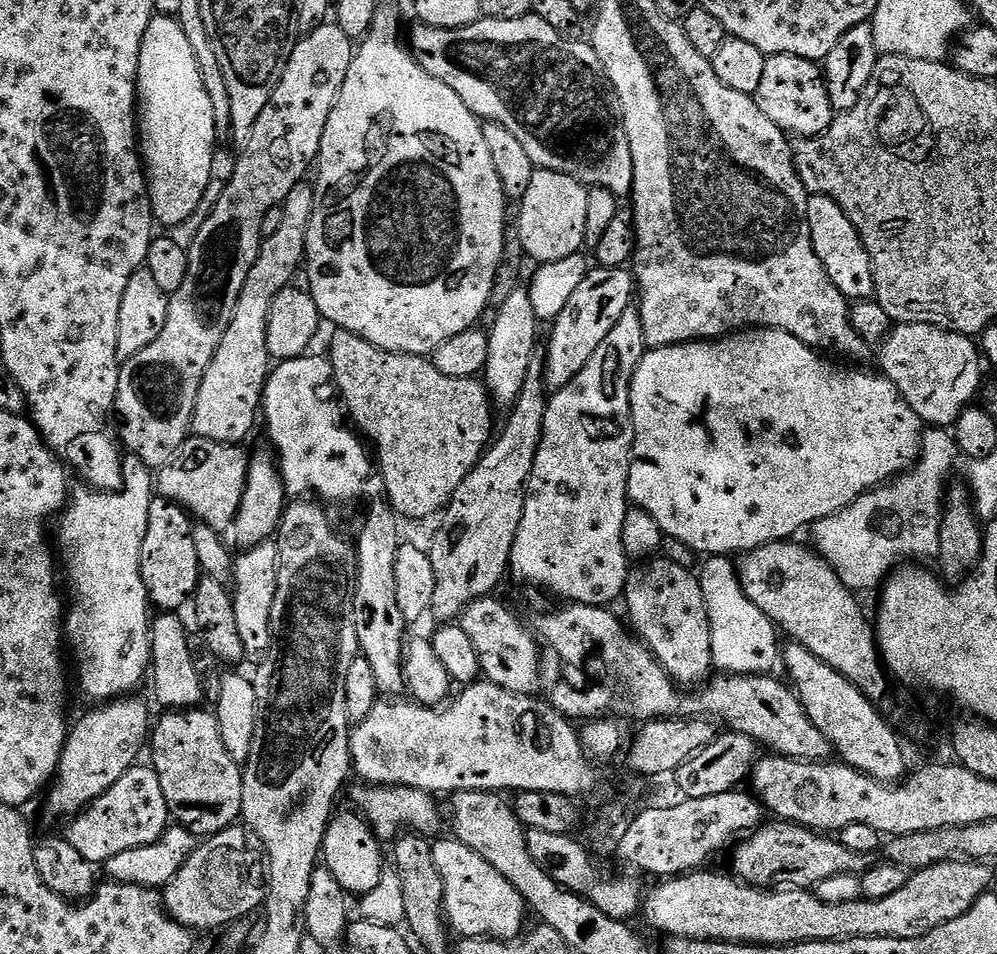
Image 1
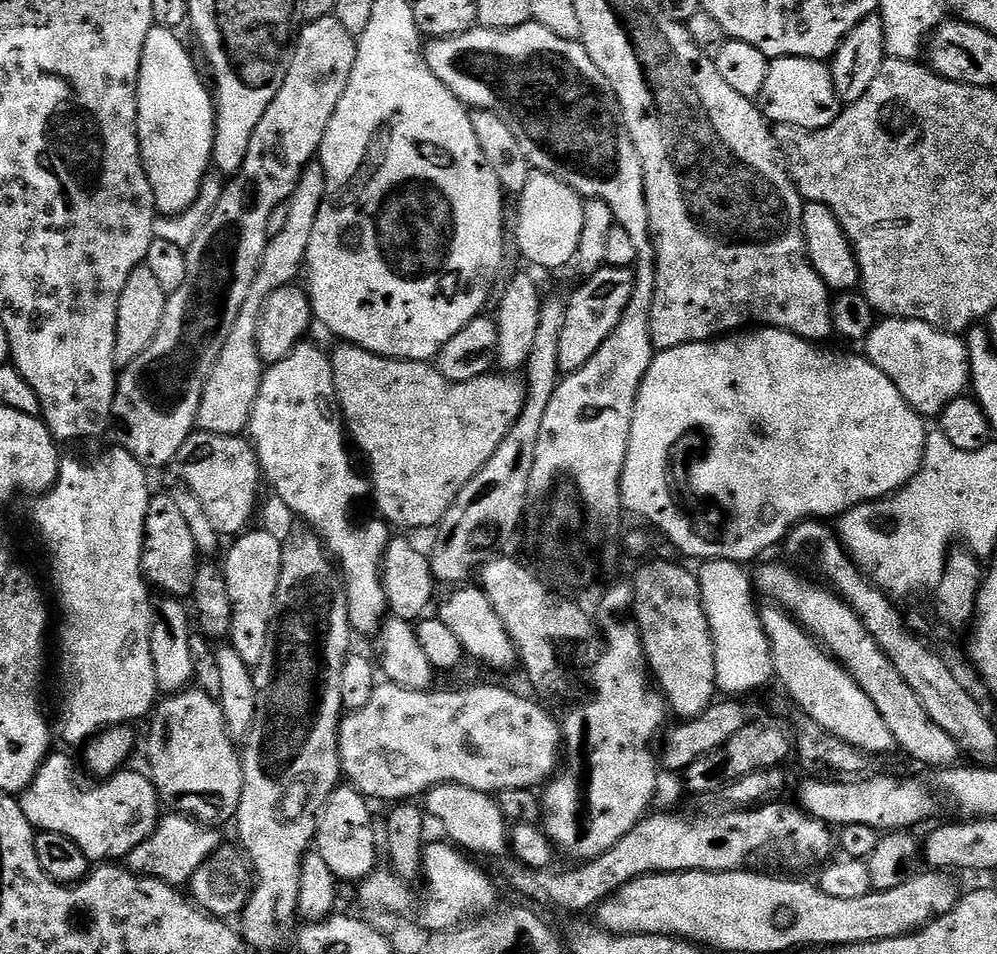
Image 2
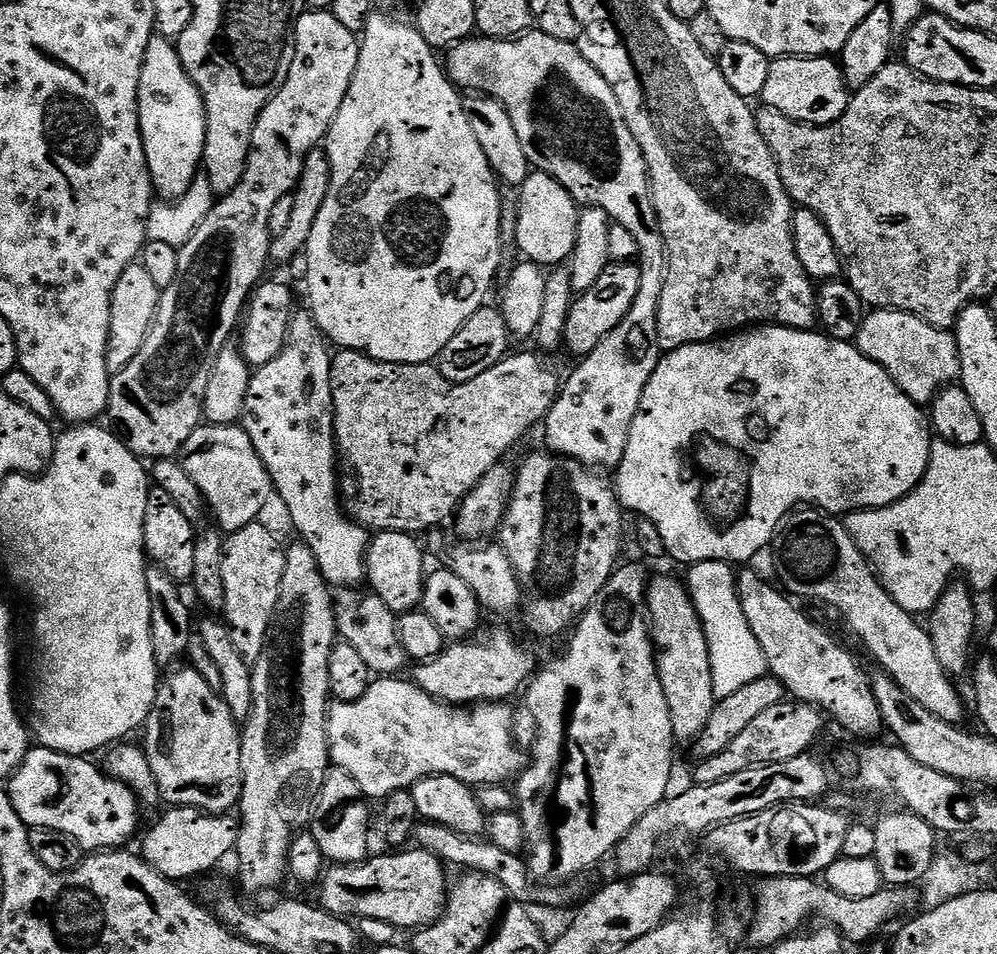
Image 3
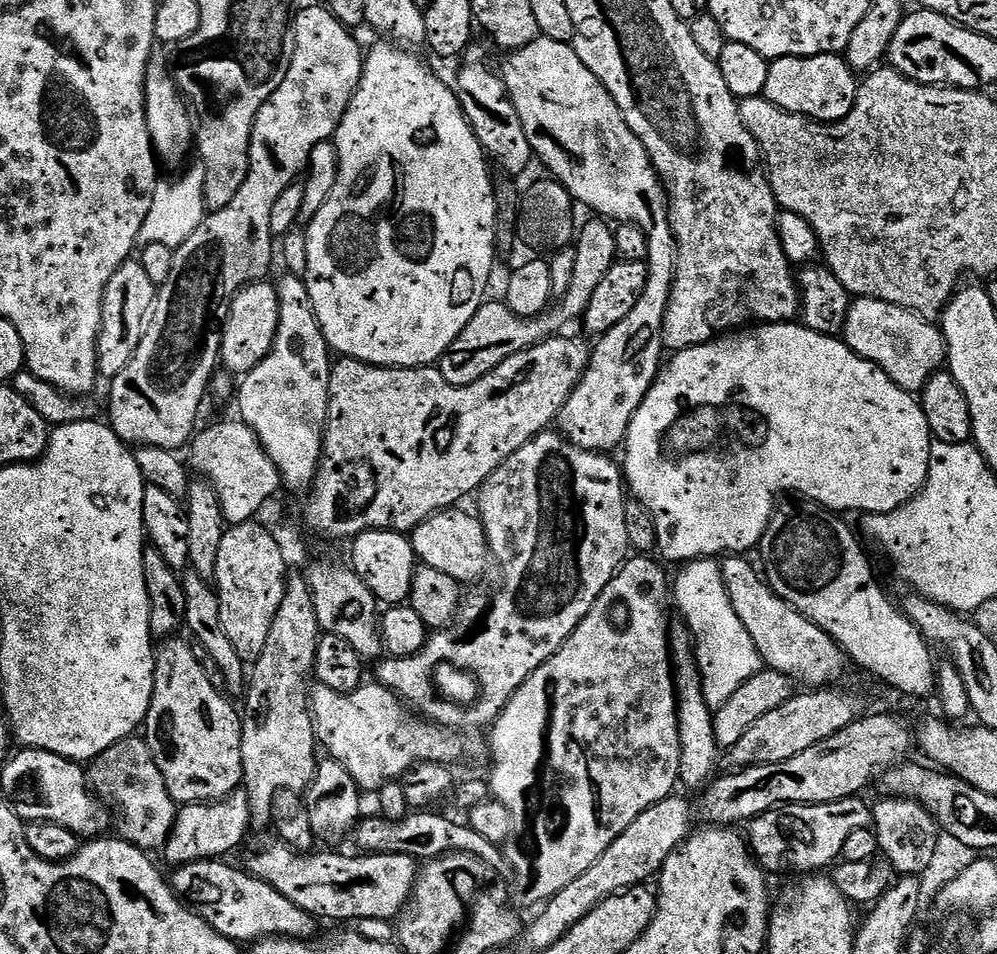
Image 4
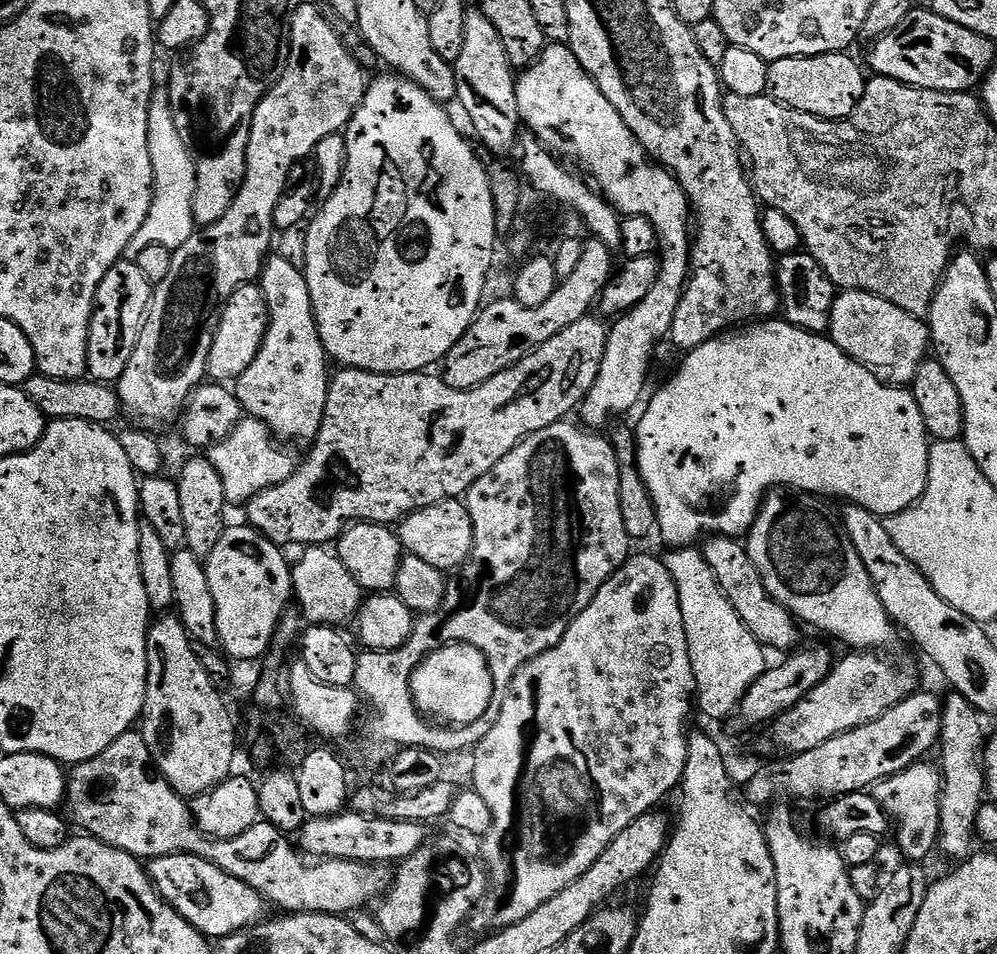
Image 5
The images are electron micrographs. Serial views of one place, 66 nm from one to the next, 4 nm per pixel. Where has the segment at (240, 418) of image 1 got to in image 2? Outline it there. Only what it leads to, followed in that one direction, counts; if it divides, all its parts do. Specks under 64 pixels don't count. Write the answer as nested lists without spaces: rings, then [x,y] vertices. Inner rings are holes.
[[[318,162],[308,164],[286,201],[290,210],[286,217],[286,227],[280,233],[268,237],[258,274],[254,274],[254,282],[250,282],[250,294],[246,294],[246,302],[242,302],[242,310],[238,310],[238,318],[222,346],[222,354],[208,375],[196,415],[196,428],[199,431],[223,436],[247,433],[250,414],[254,410],[254,398],[258,398],[260,383],[266,371],[256,345],[256,330],[260,314],[264,310],[264,300],[270,298],[274,290],[293,283],[297,279],[296,275],[305,271],[310,234],[314,234],[314,222],[318,222],[318,210],[325,194],[326,174],[323,166]]]

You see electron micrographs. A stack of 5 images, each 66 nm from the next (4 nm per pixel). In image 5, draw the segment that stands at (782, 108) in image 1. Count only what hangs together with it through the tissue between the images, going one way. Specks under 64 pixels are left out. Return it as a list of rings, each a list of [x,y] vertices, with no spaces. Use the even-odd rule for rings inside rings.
[[[831,52],[821,56],[799,56],[773,60],[768,65],[768,92],[780,104],[823,120],[845,120],[862,102],[868,80],[865,69],[851,60],[851,55]]]

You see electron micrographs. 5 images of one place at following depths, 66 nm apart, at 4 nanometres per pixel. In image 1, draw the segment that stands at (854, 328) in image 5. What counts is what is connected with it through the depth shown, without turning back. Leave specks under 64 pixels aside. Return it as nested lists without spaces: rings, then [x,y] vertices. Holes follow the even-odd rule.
[[[896,324],[884,339],[884,343],[879,345],[878,352],[880,352],[879,371],[888,377],[889,382],[902,394],[910,410],[914,410],[914,414],[918,414],[918,418],[925,425],[951,429],[956,419],[975,401],[972,400],[975,396],[977,399],[981,391],[981,353],[969,337],[957,332],[948,332],[944,328],[935,328],[929,324]]]

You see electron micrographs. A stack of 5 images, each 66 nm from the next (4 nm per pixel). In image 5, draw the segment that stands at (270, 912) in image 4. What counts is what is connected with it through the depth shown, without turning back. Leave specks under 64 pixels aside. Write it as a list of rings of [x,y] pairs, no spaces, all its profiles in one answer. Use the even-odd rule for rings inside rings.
[[[177,852],[174,856],[160,856],[146,864],[148,877],[156,887],[156,893],[164,899],[194,930],[209,938],[223,938],[250,928],[265,919],[266,901],[246,882],[238,882],[226,870],[206,862],[200,856],[190,856],[187,852]]]

